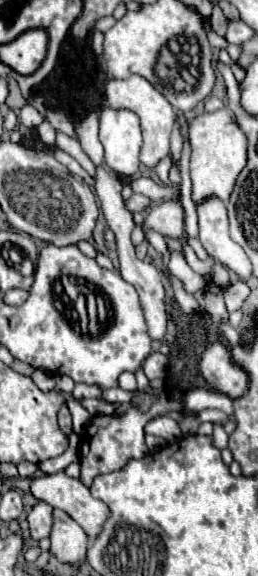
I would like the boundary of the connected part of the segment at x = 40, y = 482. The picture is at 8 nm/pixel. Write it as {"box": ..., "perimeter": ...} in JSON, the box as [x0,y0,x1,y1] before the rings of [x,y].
{"box":[32,470,110,538],"perimeter":[[[62,470],[32,478],[32,494],[34,498],[64,510],[90,538],[96,538],[102,532],[102,526],[110,516],[110,510],[102,500],[96,500],[80,480],[66,476]]]}

